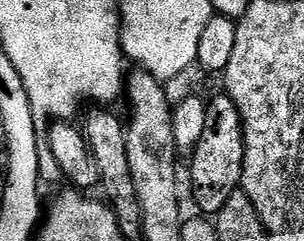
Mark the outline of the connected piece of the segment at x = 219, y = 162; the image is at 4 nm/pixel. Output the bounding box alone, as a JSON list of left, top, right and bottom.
[191,94,244,217]

